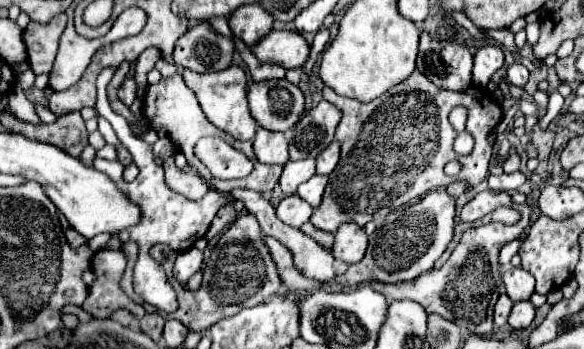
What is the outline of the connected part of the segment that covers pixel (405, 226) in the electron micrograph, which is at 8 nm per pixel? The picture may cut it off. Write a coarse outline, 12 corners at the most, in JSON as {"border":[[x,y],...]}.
{"border":[[428,192],[388,212],[336,284],[428,272],[454,238],[456,198]]}

